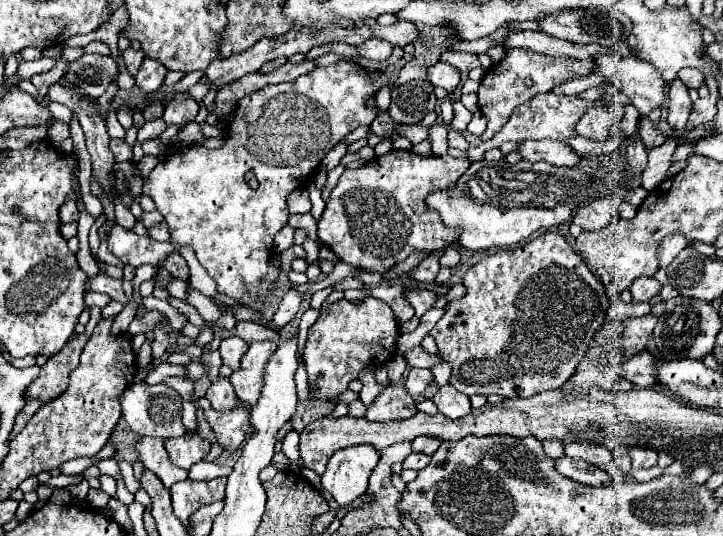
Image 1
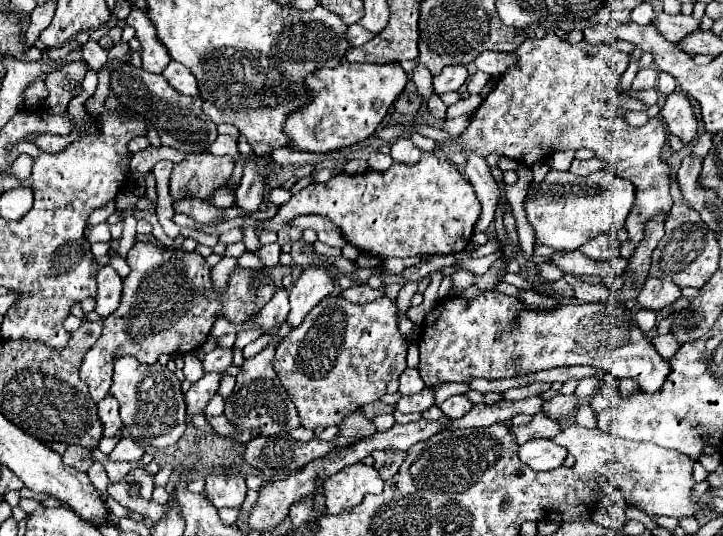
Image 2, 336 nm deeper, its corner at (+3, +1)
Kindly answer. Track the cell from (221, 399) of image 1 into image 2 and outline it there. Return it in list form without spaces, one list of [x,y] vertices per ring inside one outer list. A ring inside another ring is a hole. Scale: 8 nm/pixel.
[[[216,347],[210,353],[206,353],[204,357],[204,371],[218,371],[224,373],[230,365],[232,365],[232,349],[224,349],[224,347]]]

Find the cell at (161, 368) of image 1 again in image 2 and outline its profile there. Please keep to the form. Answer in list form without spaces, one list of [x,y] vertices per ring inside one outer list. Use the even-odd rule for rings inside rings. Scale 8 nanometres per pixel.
[[[186,353],[186,355],[184,355],[184,367],[182,371],[190,383],[196,383],[196,381],[204,375],[202,361],[200,361],[194,353]]]

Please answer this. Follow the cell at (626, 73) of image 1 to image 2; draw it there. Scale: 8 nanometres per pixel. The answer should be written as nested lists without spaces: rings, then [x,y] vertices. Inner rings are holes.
[[[672,93],[666,97],[660,117],[666,121],[666,129],[670,135],[676,135],[684,145],[688,145],[698,131],[698,119],[686,95]]]

